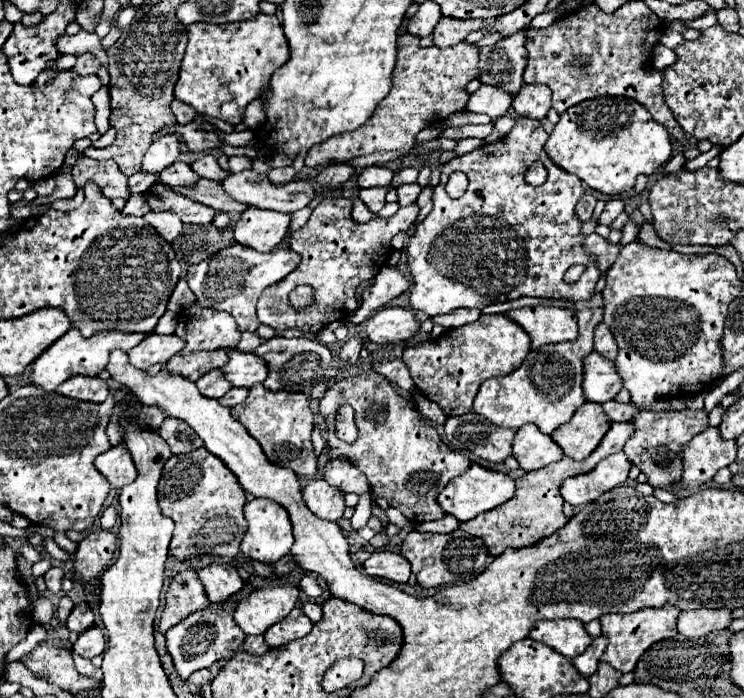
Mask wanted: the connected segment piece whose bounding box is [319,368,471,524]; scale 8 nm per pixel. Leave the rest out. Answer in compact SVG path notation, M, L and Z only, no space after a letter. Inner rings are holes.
M363 368L359 376L353 376L353 378L347 378L347 380L345 378L335 380L329 386L329 390L325 392L325 396L321 398L319 412L327 418L327 432L329 432L327 434L327 444L331 446L331 458L345 456L349 462L353 462L367 476L373 496L385 498L391 506L401 510L415 524L425 522L425 520L439 520L445 514L443 508L439 508L437 496L447 486L447 482L451 478L467 472L467 468L471 466L471 460L467 456L447 448L447 444L443 444L437 430L427 424L427 420L419 414L419 410L411 402L401 398L391 388L389 380L383 380L383 376L379 376L373 368ZM343 404L349 404L355 410L355 422L357 422L357 428L359 428L359 436L353 444L345 444L335 434L335 412Z

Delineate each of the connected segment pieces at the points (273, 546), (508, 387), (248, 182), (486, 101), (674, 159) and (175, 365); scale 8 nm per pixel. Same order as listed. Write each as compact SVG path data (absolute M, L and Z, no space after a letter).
M251 498L245 504L245 518L249 522L249 528L241 542L241 552L247 558L269 564L269 562L277 562L281 556L289 554L289 550L293 546L293 528L291 528L291 520L283 506L279 506L277 502L273 502L269 498Z
M587 308L577 312L579 338L531 350L523 364L501 378L489 378L481 384L473 410L485 416L491 424L519 430L523 424L537 424L543 434L551 434L557 426L571 420L577 408L585 402L583 396L583 358L593 350L593 330L603 320L603 308Z
M253 170L229 174L221 188L237 202L277 212L295 212L305 208L315 196L315 188L309 182L295 180L283 186L275 186L267 180L265 174Z
M481 84L481 88L471 94L467 110L487 114L491 116L491 120L497 120L507 114L511 100L513 96L507 96L507 92L503 92L501 88L491 88L491 84Z
M677 152L677 154L673 154L671 158L669 158L669 162L665 164L665 170L663 172L679 172L679 170L683 170L683 166L685 166L685 156L683 156L683 152Z
M223 348L199 350L199 352L191 352L187 356L175 354L167 362L167 370L173 372L173 374L181 374L181 376L185 376L185 378L195 382L199 376L203 376L211 368L225 366L227 360L229 360L229 356L227 356L227 350L223 350Z

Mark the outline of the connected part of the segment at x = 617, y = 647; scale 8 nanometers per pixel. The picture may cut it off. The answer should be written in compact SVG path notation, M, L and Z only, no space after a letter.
M665 604L663 608L643 608L635 614L607 614L601 616L601 626L603 626L603 634L609 638L609 646L603 652L601 660L609 662L615 670L621 672L633 672L639 656L655 642L659 640L667 640L667 638L675 638L677 636L677 616L681 614L679 608Z

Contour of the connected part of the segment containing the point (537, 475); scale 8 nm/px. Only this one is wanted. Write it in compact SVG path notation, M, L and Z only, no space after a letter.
M613 422L609 432L605 434L605 438L601 440L599 448L595 452L591 452L589 458L585 458L581 462L563 458L555 464L549 464L543 470L525 474L523 478L517 480L515 496L509 502L501 504L499 508L493 508L491 512L479 514L477 518L473 518L469 522L463 522L459 528L463 528L471 536L483 538L491 556L499 556L507 548L523 548L523 546L531 546L531 544L539 542L541 538L553 534L557 528L561 528L567 522L567 516L563 514L563 498L559 494L559 484L569 476L577 476L577 474L585 474L585 472L593 470L599 460L603 460L615 452L621 452L623 444L627 442L627 438L633 432L635 432L635 426L631 422Z

